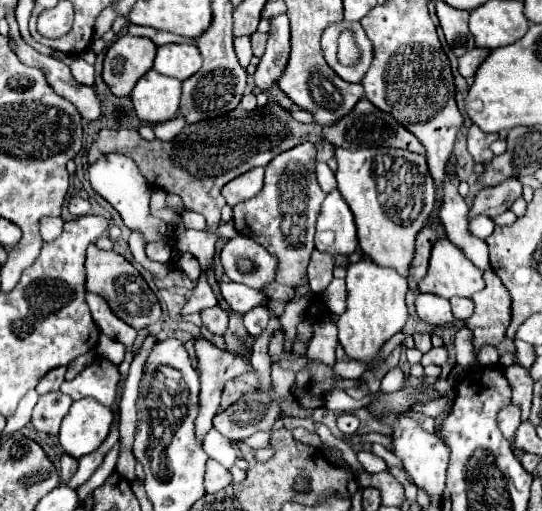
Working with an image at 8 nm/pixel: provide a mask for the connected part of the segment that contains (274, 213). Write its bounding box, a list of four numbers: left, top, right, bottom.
[234,143,326,341]

